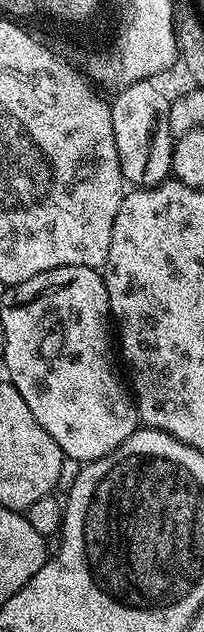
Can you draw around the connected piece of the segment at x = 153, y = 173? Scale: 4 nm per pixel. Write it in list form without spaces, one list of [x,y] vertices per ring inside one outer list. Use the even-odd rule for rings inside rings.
[[[152,80],[131,83],[131,87],[120,90],[111,101],[111,127],[115,127],[115,147],[119,151],[119,167],[126,182],[138,189],[150,189],[163,183],[173,172],[173,143],[169,126],[170,98]]]

